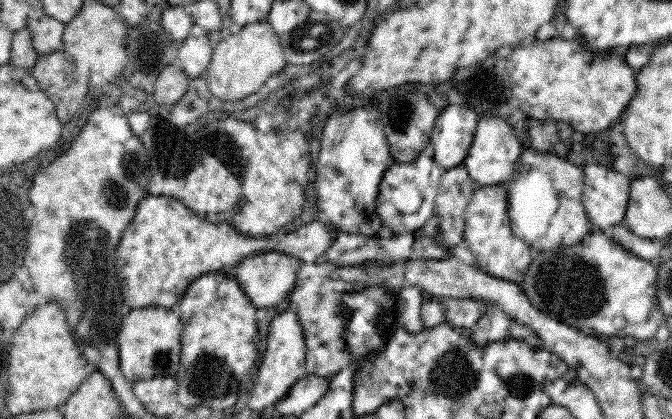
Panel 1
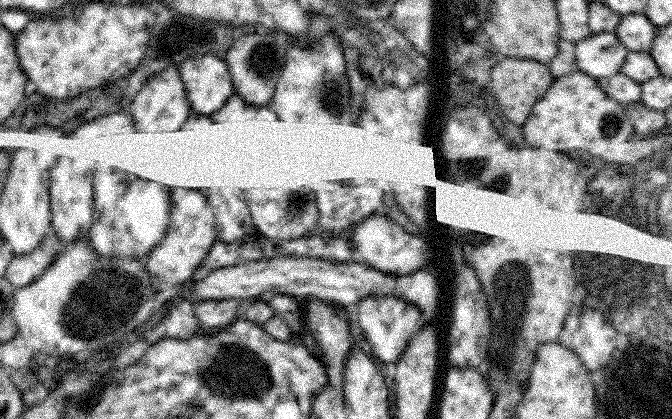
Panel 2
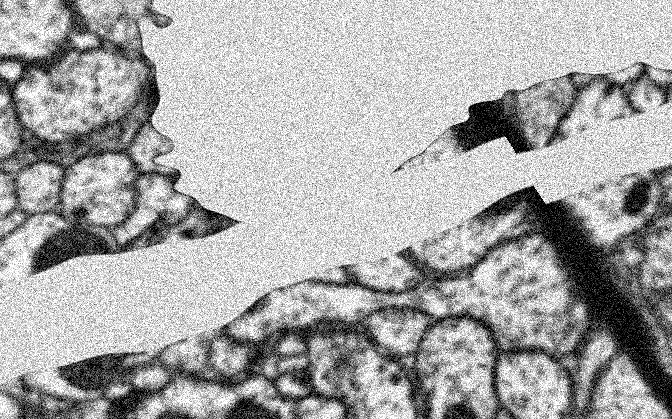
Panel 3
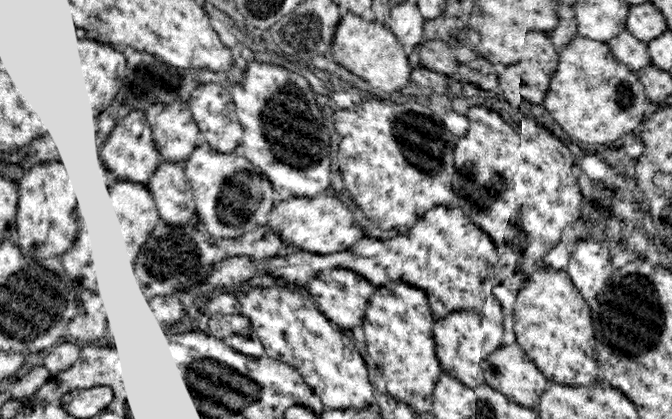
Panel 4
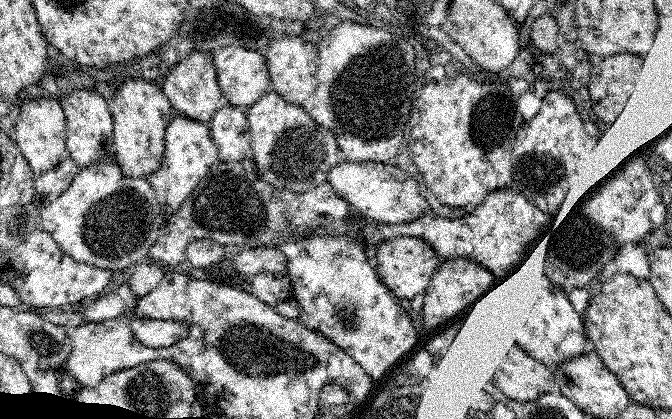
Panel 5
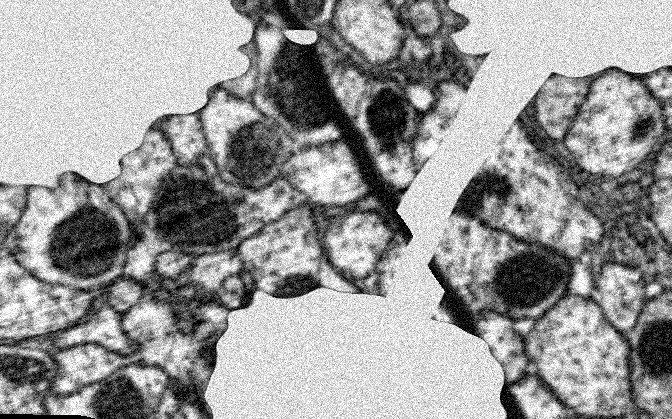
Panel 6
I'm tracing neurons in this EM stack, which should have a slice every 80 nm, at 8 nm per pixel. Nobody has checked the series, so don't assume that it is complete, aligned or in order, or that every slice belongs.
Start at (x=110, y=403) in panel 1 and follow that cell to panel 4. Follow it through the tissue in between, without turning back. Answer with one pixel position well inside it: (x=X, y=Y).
(x=512, y=372)

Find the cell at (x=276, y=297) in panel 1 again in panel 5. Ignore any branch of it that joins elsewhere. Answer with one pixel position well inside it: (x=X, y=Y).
(x=407, y=266)

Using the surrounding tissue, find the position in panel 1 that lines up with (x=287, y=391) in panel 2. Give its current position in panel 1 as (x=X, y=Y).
(x=370, y=359)

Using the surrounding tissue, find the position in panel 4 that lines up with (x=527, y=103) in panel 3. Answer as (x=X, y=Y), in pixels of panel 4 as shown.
(x=511, y=92)

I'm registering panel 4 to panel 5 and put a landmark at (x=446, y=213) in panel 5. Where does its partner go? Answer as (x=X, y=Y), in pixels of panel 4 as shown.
(x=380, y=233)

